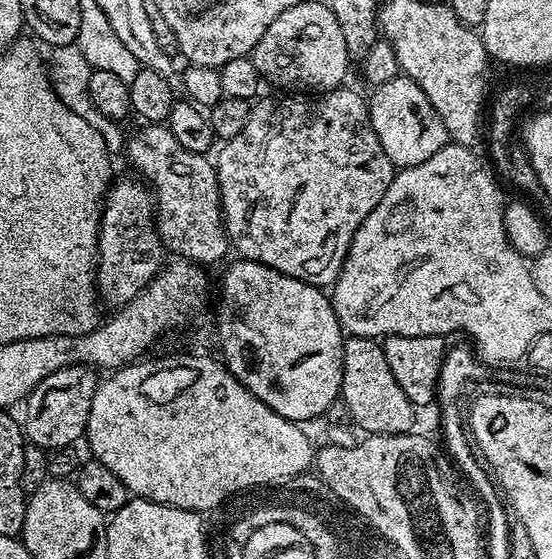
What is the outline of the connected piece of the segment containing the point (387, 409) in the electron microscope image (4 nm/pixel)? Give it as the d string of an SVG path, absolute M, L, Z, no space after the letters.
M349 336L341 359L340 399L345 400L352 423L362 433L374 436L403 436L411 433L413 404L403 394L399 382L383 358L383 350L376 339L367 336Z

